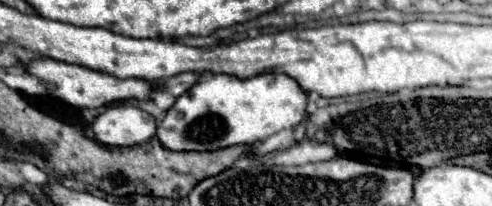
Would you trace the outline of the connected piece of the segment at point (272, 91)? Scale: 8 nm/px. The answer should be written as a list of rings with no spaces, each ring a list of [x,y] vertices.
[[[208,73],[168,109],[156,137],[172,151],[214,151],[230,145],[252,145],[306,121],[306,103],[308,93],[284,73],[264,73],[252,79]]]

